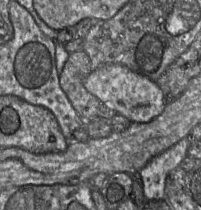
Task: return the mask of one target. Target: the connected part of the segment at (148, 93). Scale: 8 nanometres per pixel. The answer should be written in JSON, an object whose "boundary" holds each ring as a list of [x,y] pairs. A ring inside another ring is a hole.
{"boundary":[[[106,64],[92,70],[84,79],[83,85],[88,92],[131,122],[150,122],[166,106],[165,95],[155,81],[136,74],[121,64]]]}

